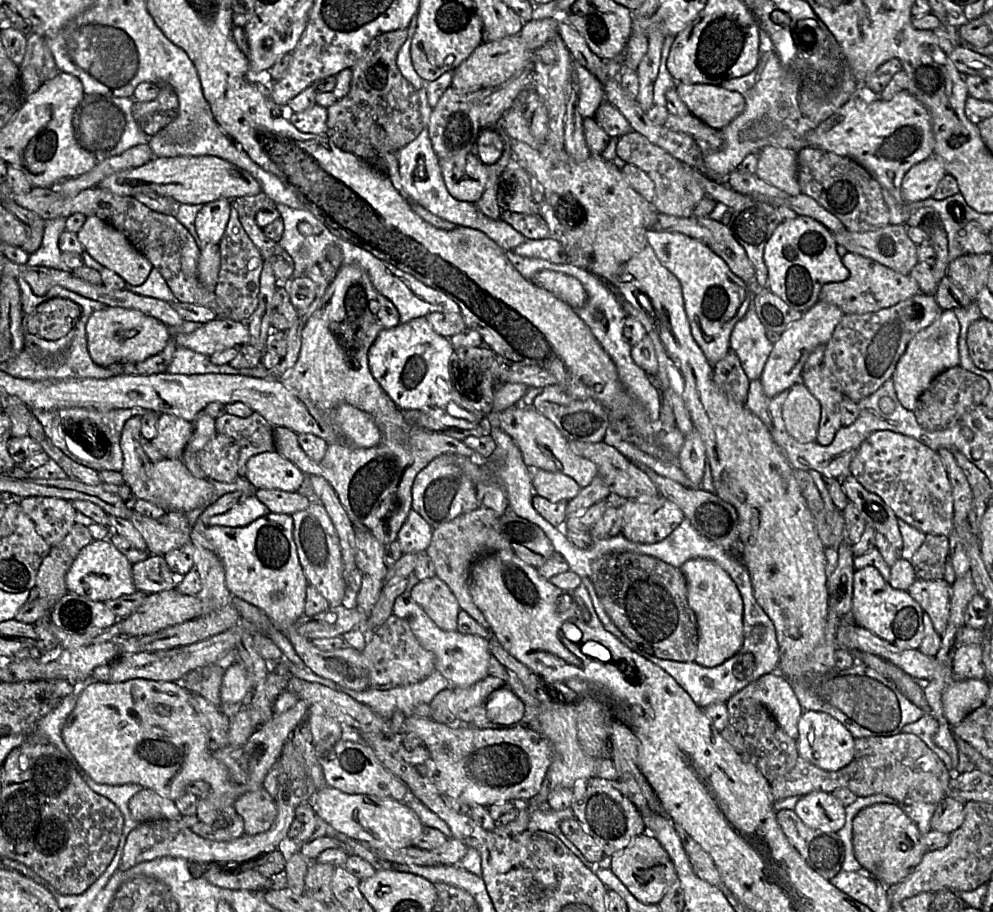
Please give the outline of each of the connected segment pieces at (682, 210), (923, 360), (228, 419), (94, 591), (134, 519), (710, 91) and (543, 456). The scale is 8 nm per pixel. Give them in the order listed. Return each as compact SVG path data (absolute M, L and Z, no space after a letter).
M633 130L618 138L616 154L626 163L640 168L653 181L655 193L652 204L659 213L676 217L690 217L694 207L706 195L692 174L692 167L654 145L637 131Z
M944 310L928 327L920 330L908 343L905 353L899 359L891 380L901 405L913 411L919 396L931 381L941 372L959 366L958 339L960 323L952 310Z
M225 412L215 419L217 433L231 437L239 446L237 471L240 478L246 477L247 462L257 454L275 452L273 426L259 413L241 418Z
M93 540L85 546L68 570L65 581L68 593L99 602L130 595L137 590L132 578L132 564L109 540Z
M130 511L128 520L143 537L150 555L164 556L171 550L191 543L190 535L170 529L159 520L142 516L135 511Z
M676 83L677 94L690 113L714 129L721 129L741 114L744 97L721 85Z
M513 405L497 415L496 423L514 440L525 465L531 470L542 469L563 473L573 478L581 488L588 486L598 474L595 463L575 454L569 447L569 440L555 424L533 406Z

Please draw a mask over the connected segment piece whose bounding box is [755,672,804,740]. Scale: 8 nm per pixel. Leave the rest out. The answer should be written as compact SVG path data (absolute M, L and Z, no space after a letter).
M778 672L761 676L755 681L755 699L767 708L789 737L797 740L798 720L804 710L788 679Z

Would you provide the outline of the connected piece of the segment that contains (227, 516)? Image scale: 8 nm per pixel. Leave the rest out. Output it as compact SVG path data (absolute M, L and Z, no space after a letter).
M247 495L227 512L212 516L207 521L208 526L244 527L269 513L269 509L254 495Z

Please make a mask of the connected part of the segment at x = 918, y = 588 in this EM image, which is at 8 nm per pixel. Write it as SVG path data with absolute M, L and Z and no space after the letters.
M915 579L908 589L909 595L931 618L934 629L940 636L944 634L949 618L951 587L944 579Z

